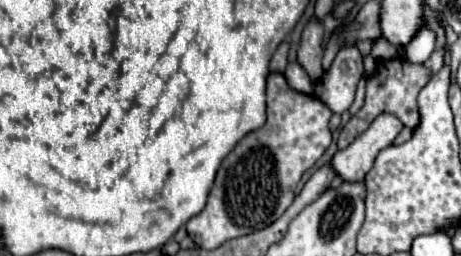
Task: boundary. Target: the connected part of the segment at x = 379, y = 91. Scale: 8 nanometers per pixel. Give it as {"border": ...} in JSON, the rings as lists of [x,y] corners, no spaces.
{"border":[[[391,59],[385,63],[377,65],[377,73],[373,77],[369,77],[367,81],[367,97],[365,97],[365,105],[361,107],[361,111],[357,115],[351,117],[351,121],[341,129],[341,137],[337,141],[339,149],[345,149],[355,137],[359,137],[371,123],[375,117],[379,117],[381,113],[393,113],[395,117],[399,117],[403,121],[405,127],[415,129],[419,125],[419,107],[417,107],[417,95],[419,91],[427,85],[429,81],[429,71],[423,65],[409,65],[409,61],[405,59]]]}

